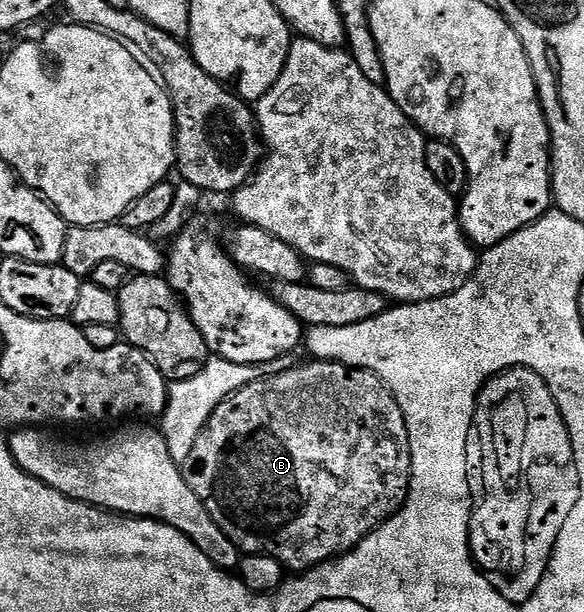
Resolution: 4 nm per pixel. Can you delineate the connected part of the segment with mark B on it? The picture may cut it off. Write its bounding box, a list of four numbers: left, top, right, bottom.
[181,359,411,571]

